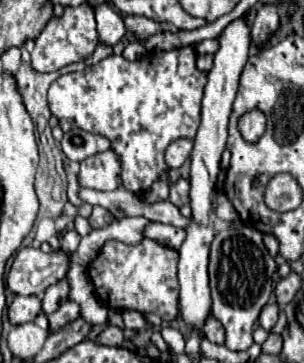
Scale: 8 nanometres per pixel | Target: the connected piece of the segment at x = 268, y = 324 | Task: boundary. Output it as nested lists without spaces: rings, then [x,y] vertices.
[[[266,303],[266,305],[264,305],[258,321],[260,321],[260,325],[262,325],[266,331],[270,331],[270,329],[276,325],[276,321],[278,321],[278,311],[280,311],[280,305],[278,305],[278,303]]]

